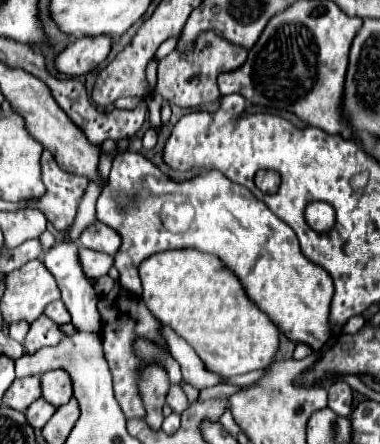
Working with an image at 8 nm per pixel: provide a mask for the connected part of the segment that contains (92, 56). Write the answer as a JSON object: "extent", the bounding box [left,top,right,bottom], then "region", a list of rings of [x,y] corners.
{"extent":[54,35,110,77],"region":[[[106,35],[80,37],[56,55],[54,67],[58,73],[78,77],[90,73],[98,63],[102,63],[108,57],[108,53],[110,53],[110,39]]]}

